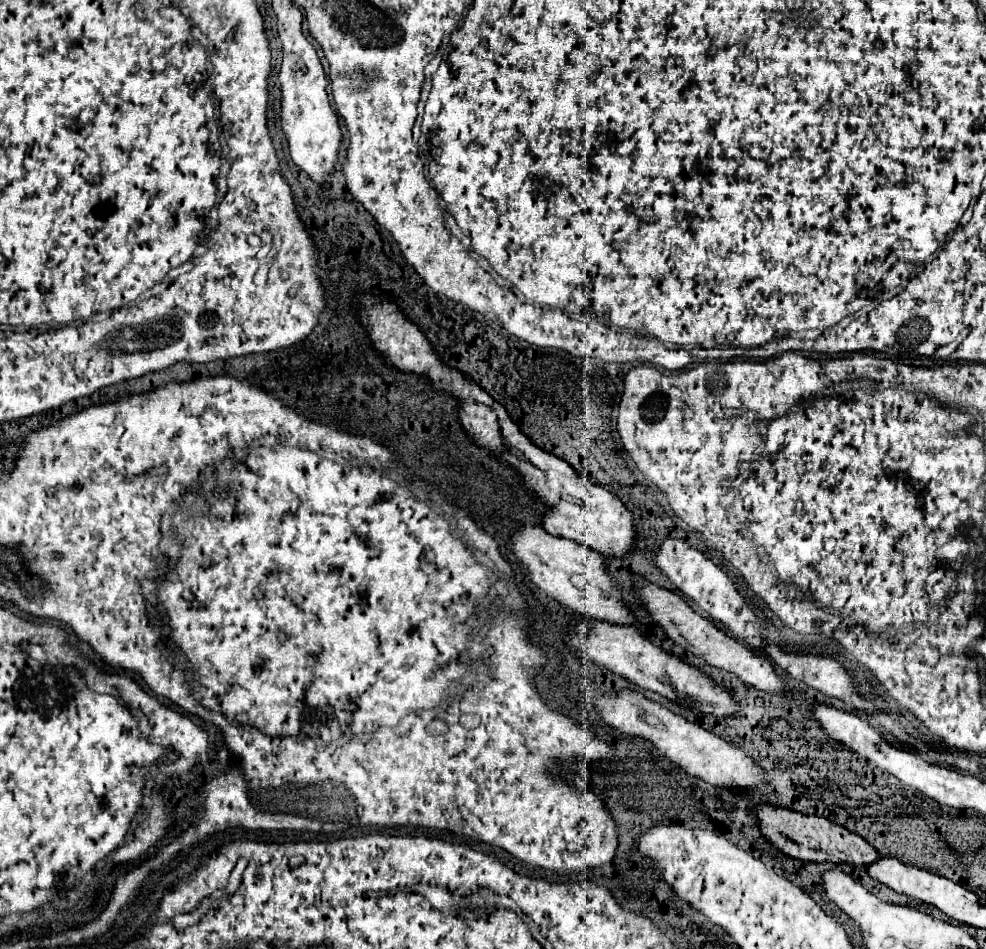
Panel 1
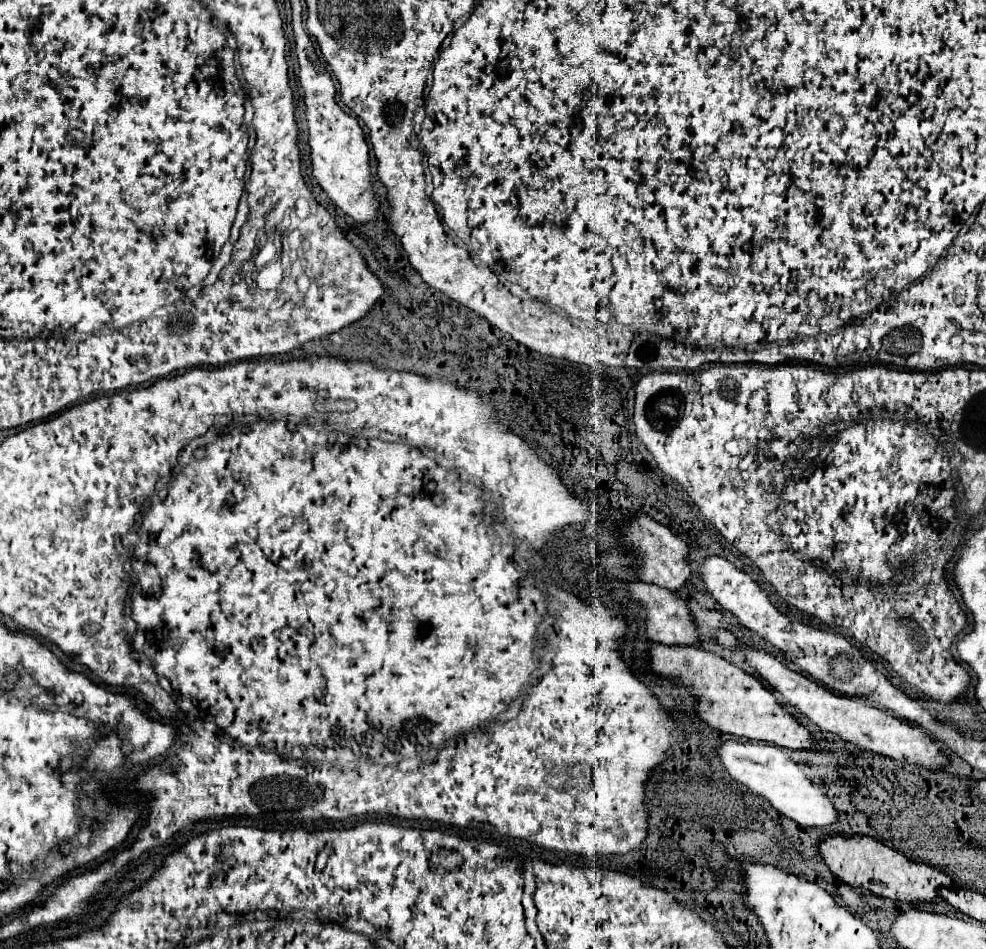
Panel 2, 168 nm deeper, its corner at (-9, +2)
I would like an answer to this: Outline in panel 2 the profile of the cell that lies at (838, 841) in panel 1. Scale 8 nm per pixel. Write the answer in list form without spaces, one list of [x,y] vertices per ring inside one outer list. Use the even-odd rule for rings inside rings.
[[[861,834],[825,836],[819,842],[819,854],[837,878],[841,878],[851,886],[861,886],[883,898],[893,898],[903,902],[929,902],[937,898],[939,886],[953,888],[953,882],[947,874],[941,874],[939,870],[923,862],[913,862],[905,858],[901,852],[881,844],[871,836],[861,836]]]

